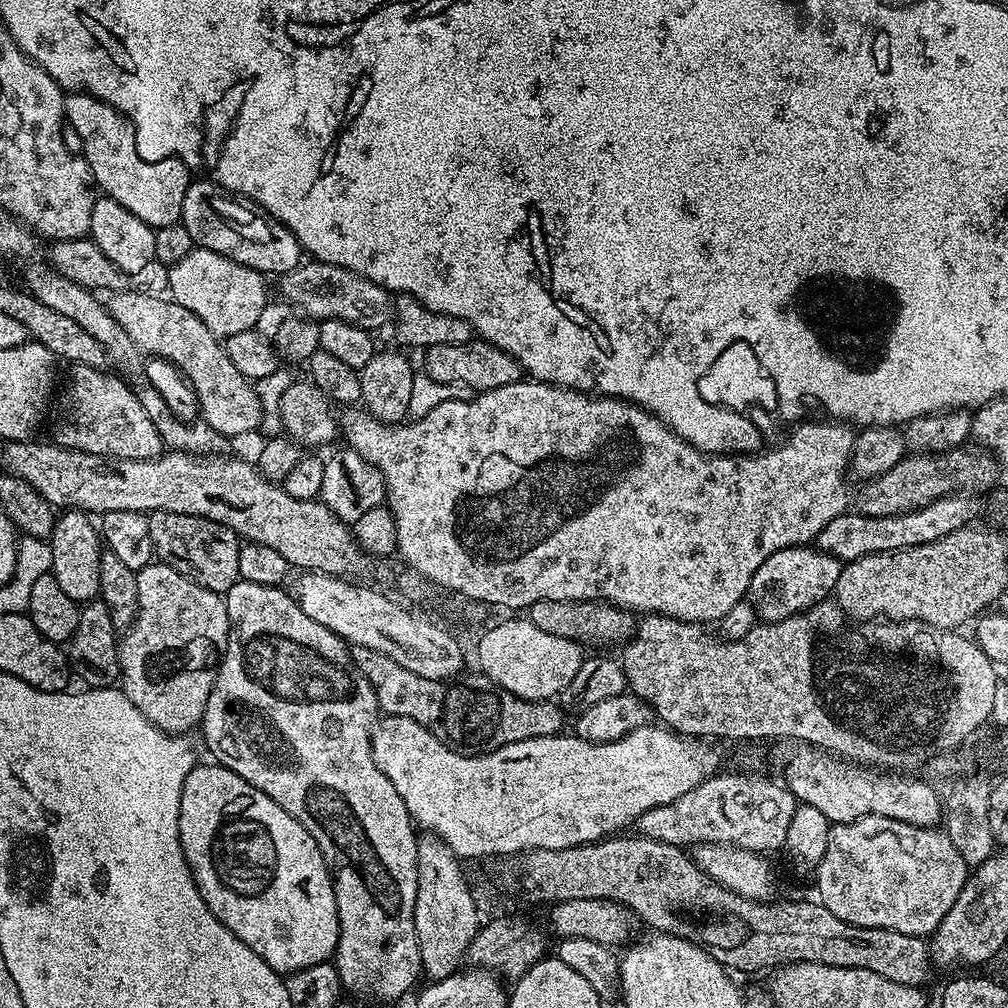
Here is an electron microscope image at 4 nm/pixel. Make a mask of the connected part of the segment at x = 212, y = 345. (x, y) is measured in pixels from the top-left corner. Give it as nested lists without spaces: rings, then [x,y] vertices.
[[[125,290],[115,293],[111,297],[110,307],[114,318],[118,318],[122,330],[126,330],[126,334],[130,334],[134,346],[138,346],[141,353],[147,354],[149,357],[151,357],[150,355],[161,356],[164,360],[173,360],[180,367],[181,374],[192,383],[192,388],[196,391],[196,400],[200,403],[199,415],[210,426],[214,426],[214,430],[218,430],[218,434],[235,438],[235,436],[244,436],[247,432],[254,431],[260,424],[260,400],[256,397],[255,390],[252,389],[255,387],[245,376],[238,374],[234,362],[230,362],[230,358],[226,358],[223,343],[213,332],[206,330],[202,318],[190,314],[190,310],[186,310],[171,298],[163,300],[160,296],[147,296],[144,292],[132,291]]]

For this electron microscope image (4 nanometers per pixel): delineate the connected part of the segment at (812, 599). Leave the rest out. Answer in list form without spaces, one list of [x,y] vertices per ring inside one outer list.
[[[812,546],[778,550],[778,554],[770,554],[758,566],[758,574],[754,574],[748,587],[747,599],[755,606],[761,621],[773,624],[829,599],[836,591],[841,567],[841,561]]]

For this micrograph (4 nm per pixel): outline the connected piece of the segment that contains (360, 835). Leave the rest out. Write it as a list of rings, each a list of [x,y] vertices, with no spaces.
[[[239,579],[236,584],[230,586],[226,593],[228,605],[228,644],[224,648],[224,655],[216,669],[216,681],[210,690],[210,698],[206,702],[202,729],[204,728],[204,740],[212,751],[211,759],[223,766],[234,770],[250,786],[262,790],[282,810],[286,810],[306,830],[310,830],[310,838],[318,842],[318,850],[322,850],[322,858],[328,863],[328,873],[332,875],[332,889],[336,899],[338,910],[338,922],[340,923],[340,937],[334,963],[340,975],[341,985],[352,992],[361,992],[364,996],[373,996],[376,1000],[400,1000],[416,984],[416,979],[421,979],[422,965],[420,951],[418,950],[418,934],[414,930],[414,898],[418,890],[418,870],[416,859],[418,858],[418,834],[414,829],[412,815],[406,810],[406,802],[398,798],[398,790],[394,790],[394,782],[378,770],[372,753],[372,730],[376,727],[378,719],[378,705],[376,695],[370,686],[370,682],[358,670],[358,666],[352,660],[349,645],[338,634],[326,630],[326,626],[318,626],[314,618],[308,617],[300,605],[297,604],[295,595],[284,593],[280,586],[258,586],[258,582],[246,582]]]

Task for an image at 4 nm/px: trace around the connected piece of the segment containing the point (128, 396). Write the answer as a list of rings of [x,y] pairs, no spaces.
[[[74,364],[67,369],[68,377],[64,380],[64,389],[59,389],[58,399],[54,404],[56,417],[52,420],[51,439],[64,448],[82,450],[99,456],[117,456],[127,460],[153,460],[165,451],[158,430],[154,430],[154,422],[142,410],[142,402],[134,395],[131,388],[119,375],[111,376],[104,368],[95,368],[85,364]]]

